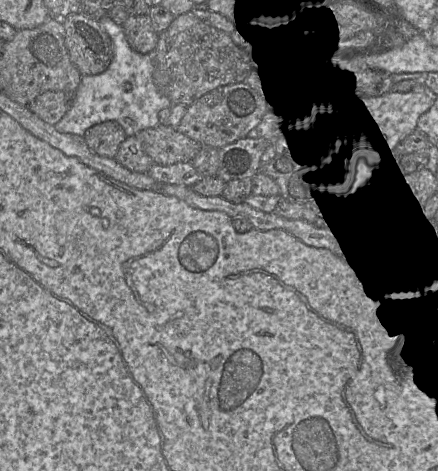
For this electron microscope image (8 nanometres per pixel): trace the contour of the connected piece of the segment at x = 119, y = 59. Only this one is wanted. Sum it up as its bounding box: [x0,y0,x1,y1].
[54,16,173,137]

